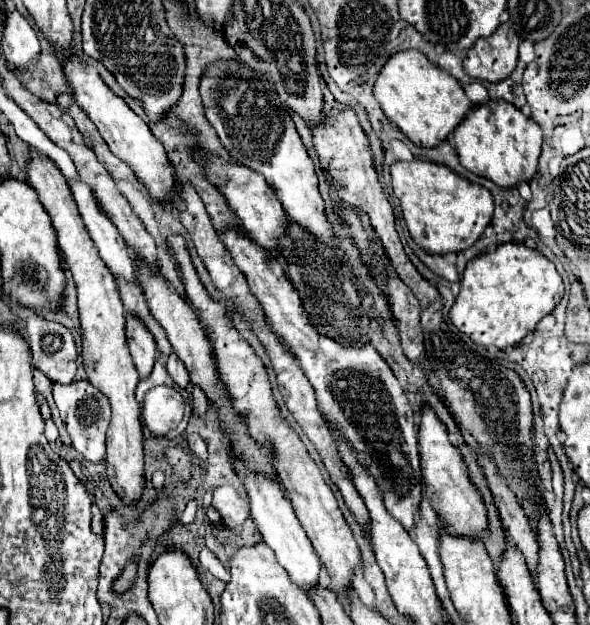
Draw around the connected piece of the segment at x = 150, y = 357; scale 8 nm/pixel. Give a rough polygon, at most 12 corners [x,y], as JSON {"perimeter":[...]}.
{"perimeter":[[126,313],[126,343],[140,377],[156,361],[150,329]]}

